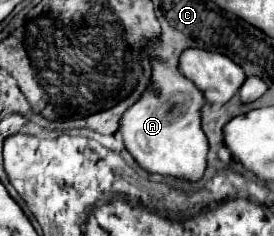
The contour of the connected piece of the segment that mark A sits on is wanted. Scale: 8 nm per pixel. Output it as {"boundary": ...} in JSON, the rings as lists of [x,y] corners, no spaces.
{"boundary":[[[170,63],[152,65],[152,85],[120,119],[120,133],[128,153],[148,173],[184,181],[200,181],[208,165],[208,139],[200,127],[202,93]]]}

